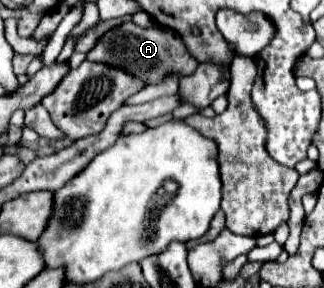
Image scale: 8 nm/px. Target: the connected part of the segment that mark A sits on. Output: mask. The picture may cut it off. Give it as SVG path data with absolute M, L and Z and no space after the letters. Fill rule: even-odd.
M125 23L101 37L101 41L87 53L89 61L99 61L107 65L115 65L143 77L149 85L161 81L165 75L177 71L181 75L191 75L197 69L197 61L187 53L183 39L177 31L167 29L163 25L153 25L149 29L141 29L135 23Z

